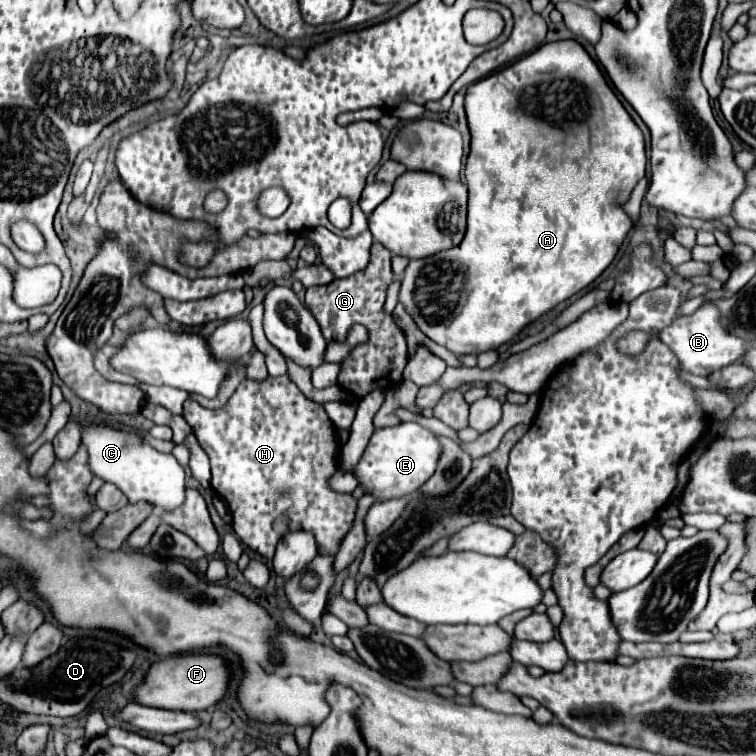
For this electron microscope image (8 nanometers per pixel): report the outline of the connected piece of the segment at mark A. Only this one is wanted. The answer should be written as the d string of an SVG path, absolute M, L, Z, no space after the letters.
M556 41L538 47L534 53L518 59L516 63L480 79L478 83L468 87L466 93L466 115L472 133L470 155L466 159L466 185L468 185L468 231L466 237L458 247L442 251L438 255L410 261L404 271L398 301L404 305L406 313L414 319L418 329L436 341L438 345L446 347L456 355L470 355L470 353L484 353L492 349L500 349L504 343L512 341L526 325L554 309L558 303L570 299L580 289L588 287L616 257L620 245L624 243L628 231L634 227L634 221L624 211L624 203L630 199L632 189L644 177L646 171L646 153L644 153L644 135L638 125L632 121L620 99L608 87L604 75L600 73L598 65L592 57L584 51L578 41Z

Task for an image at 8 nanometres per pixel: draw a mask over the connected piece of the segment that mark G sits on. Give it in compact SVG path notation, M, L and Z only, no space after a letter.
M372 245L372 259L366 269L346 277L346 279L334 279L328 285L318 285L306 289L306 305L320 323L322 335L332 341L344 341L348 337L348 331L352 325L360 323L368 329L368 341L354 347L352 355L342 361L342 373L340 373L340 387L346 391L352 391L358 397L368 395L374 389L392 389L402 379L402 371L408 363L408 351L406 351L406 339L404 333L396 327L392 321L392 315L382 311L382 305L386 301L386 291L394 279L392 267L390 267L392 253L380 245Z

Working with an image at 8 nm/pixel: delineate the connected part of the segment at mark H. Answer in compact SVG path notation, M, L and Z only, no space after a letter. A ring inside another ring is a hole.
M280 375L280 377L268 377L264 383L256 383L256 381L242 381L236 391L232 393L232 397L228 399L228 403L222 409L204 409L200 407L196 401L188 398L183 405L183 417L185 421L192 427L192 431L196 433L196 439L200 443L200 447L206 451L206 455L210 457L210 465L212 465L212 489L216 493L222 495L222 499L228 501L230 513L232 513L232 527L236 531L236 535L240 537L240 541L244 545L248 545L252 551L260 553L266 559L272 559L274 551L276 551L276 543L286 535L286 533L294 533L294 531L308 531L314 535L316 545L320 555L336 555L346 539L346 535L350 533L352 525L354 525L354 517L356 517L356 507L358 507L358 499L352 493L338 493L330 487L330 479L332 475L338 471L338 455L340 455L340 445L336 445L336 429L332 425L332 421L328 419L328 415L324 413L320 403L314 403L310 399L304 399L304 395L300 395L300 391L296 391L296 385L288 379L288 375Z

